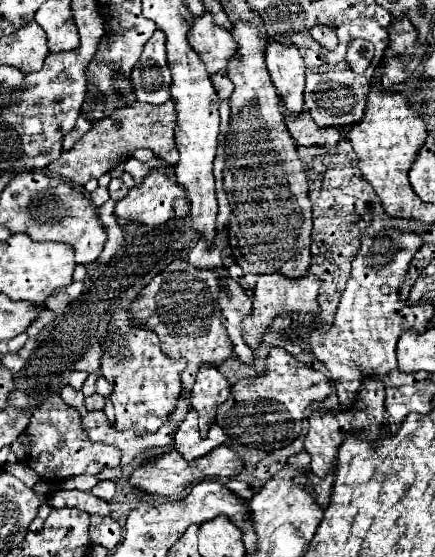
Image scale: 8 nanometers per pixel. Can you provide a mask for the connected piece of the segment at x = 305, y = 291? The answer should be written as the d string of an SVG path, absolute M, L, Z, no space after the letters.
M260 275L258 283L256 283L256 289L254 289L254 295L252 295L254 307L252 307L250 319L246 319L246 323L242 323L246 343L252 349L258 349L258 345L262 343L264 333L268 331L268 327L272 325L272 321L278 315L284 315L284 313L312 313L312 315L318 315L320 313L320 307L318 307L318 301L316 301L318 289L320 289L320 279L316 275L308 275L306 279L298 279L298 283L294 283L294 279L286 279L284 275Z

